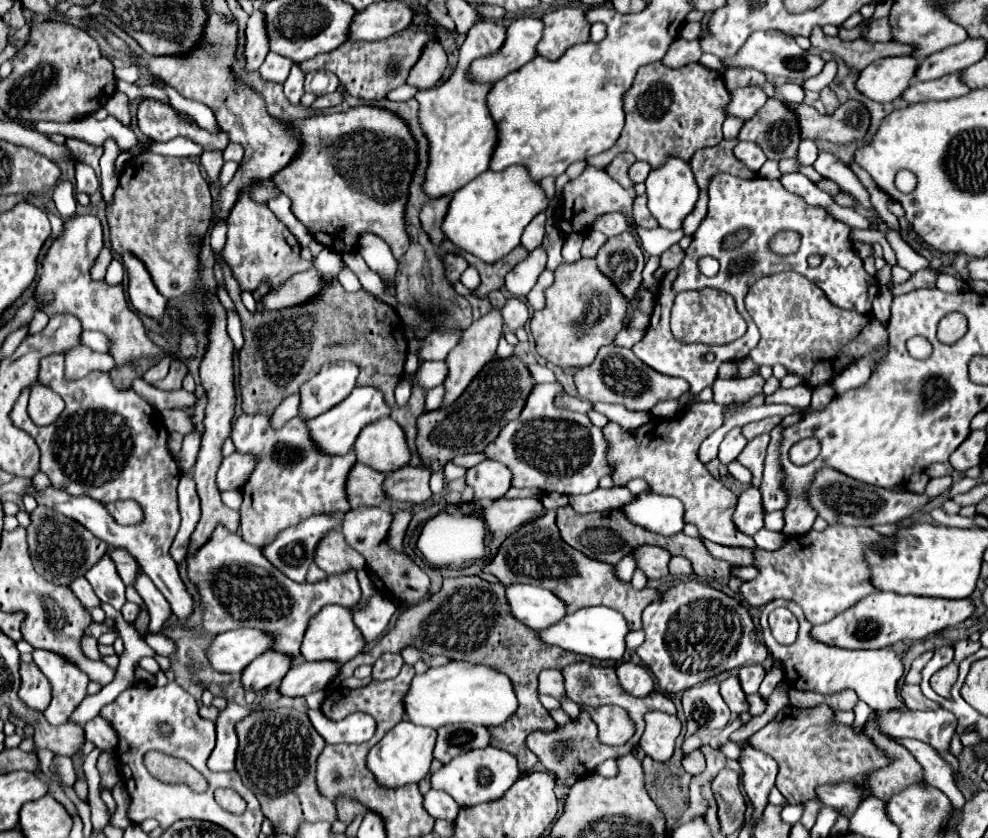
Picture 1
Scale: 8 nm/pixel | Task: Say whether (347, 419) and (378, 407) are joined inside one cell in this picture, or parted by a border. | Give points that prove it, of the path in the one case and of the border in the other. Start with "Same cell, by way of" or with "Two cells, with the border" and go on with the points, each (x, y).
Same cell, by way of (365, 415)

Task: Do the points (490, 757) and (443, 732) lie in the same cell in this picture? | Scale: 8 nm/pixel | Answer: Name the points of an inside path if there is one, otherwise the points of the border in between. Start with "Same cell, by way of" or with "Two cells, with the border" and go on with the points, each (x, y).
Two cells, with the border (443, 764), (449, 763), (462, 753), (490, 746)

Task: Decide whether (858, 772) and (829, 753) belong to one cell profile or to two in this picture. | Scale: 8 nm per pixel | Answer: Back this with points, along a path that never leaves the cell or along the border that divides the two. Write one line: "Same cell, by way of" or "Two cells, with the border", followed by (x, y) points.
Same cell, by way of (838, 764)

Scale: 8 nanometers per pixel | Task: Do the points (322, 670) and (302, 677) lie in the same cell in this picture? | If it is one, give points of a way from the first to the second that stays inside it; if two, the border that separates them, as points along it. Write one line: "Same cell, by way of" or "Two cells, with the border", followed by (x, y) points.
Same cell, by way of (311, 670)

